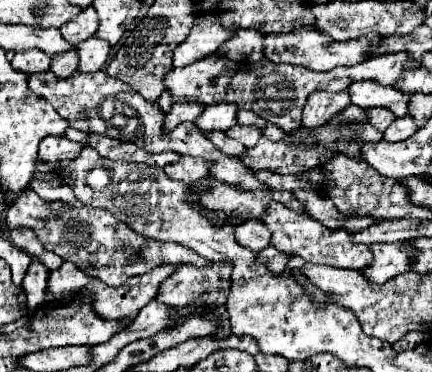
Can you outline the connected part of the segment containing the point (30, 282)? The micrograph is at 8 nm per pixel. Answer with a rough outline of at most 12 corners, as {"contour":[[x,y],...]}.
{"contour":[[32,260],[22,288],[28,310],[44,302],[48,268]]}

